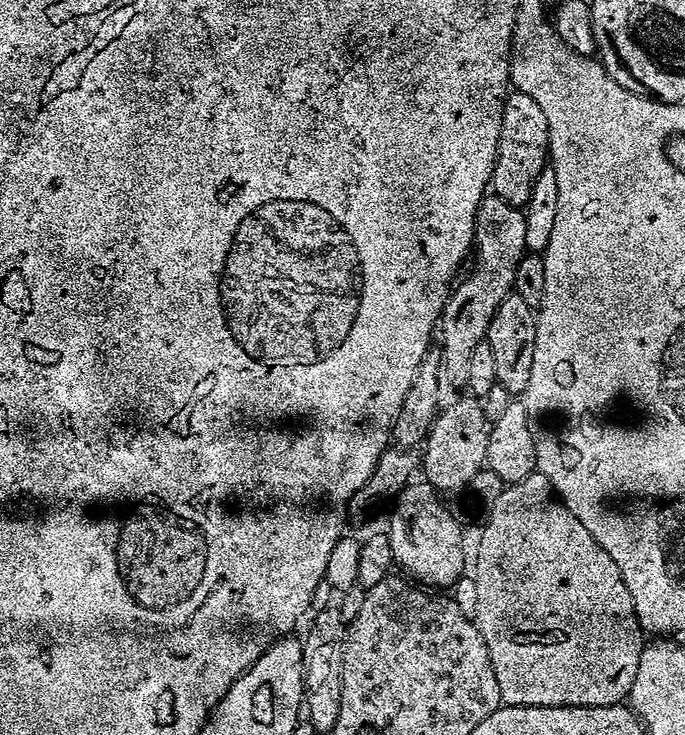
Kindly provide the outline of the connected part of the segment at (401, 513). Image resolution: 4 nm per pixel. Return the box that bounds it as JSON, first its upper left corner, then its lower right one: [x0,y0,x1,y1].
[386,482,466,590]

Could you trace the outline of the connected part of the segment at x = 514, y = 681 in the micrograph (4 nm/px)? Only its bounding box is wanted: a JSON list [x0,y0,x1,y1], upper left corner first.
[474,470,646,708]

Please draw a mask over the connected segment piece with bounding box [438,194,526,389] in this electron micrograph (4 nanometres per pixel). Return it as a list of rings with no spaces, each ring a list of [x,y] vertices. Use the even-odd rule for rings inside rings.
[[[485,195],[476,211],[472,273],[464,281],[461,279],[449,291],[448,300],[444,304],[444,310],[438,321],[438,342],[439,340],[441,342],[439,359],[447,383],[449,380],[456,388],[465,387],[466,370],[470,367],[474,346],[487,341],[490,322],[501,302],[515,289],[518,262],[522,262],[525,255],[526,218],[524,212],[515,208],[510,202],[506,202],[501,196]]]

